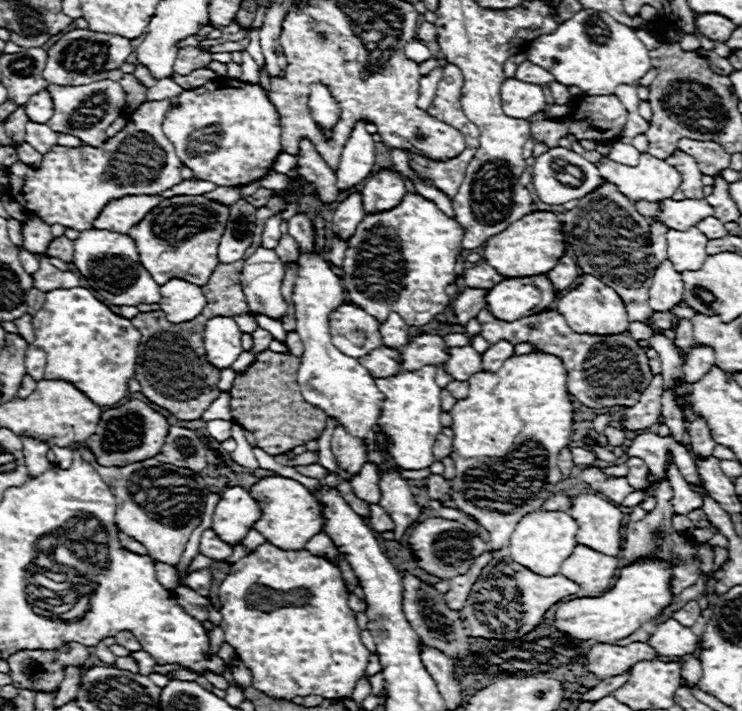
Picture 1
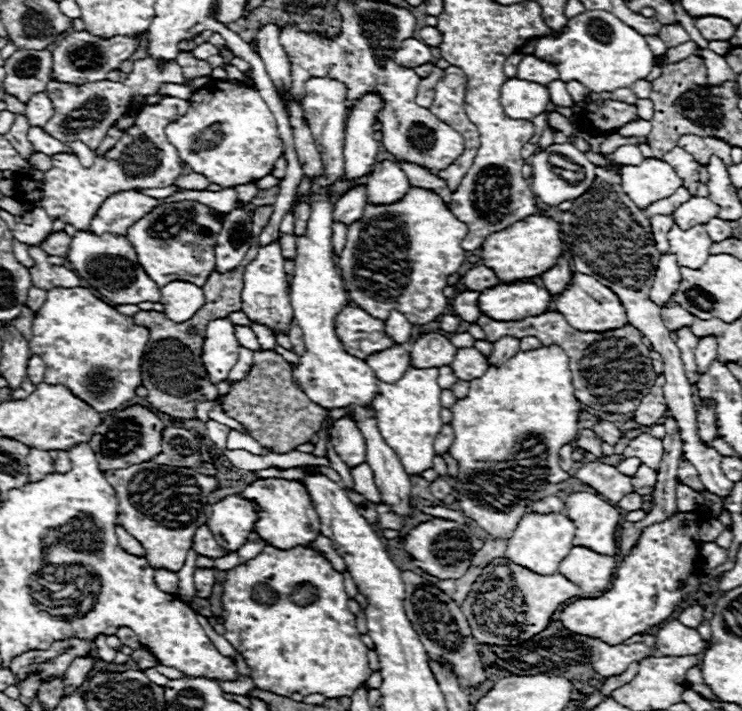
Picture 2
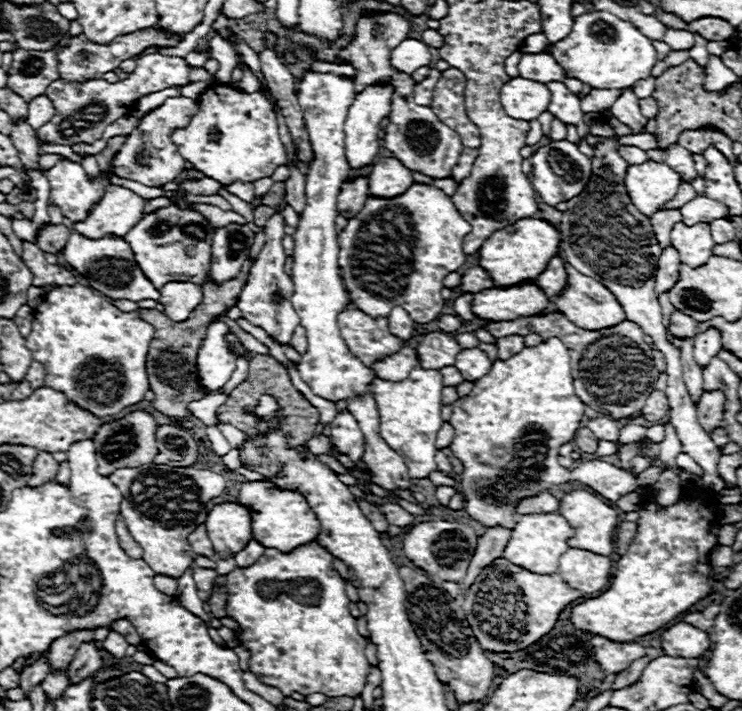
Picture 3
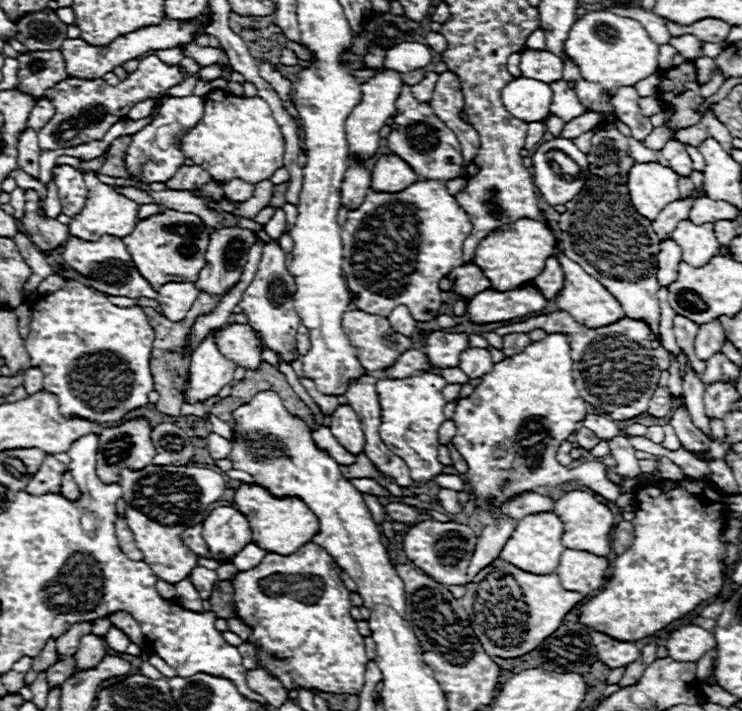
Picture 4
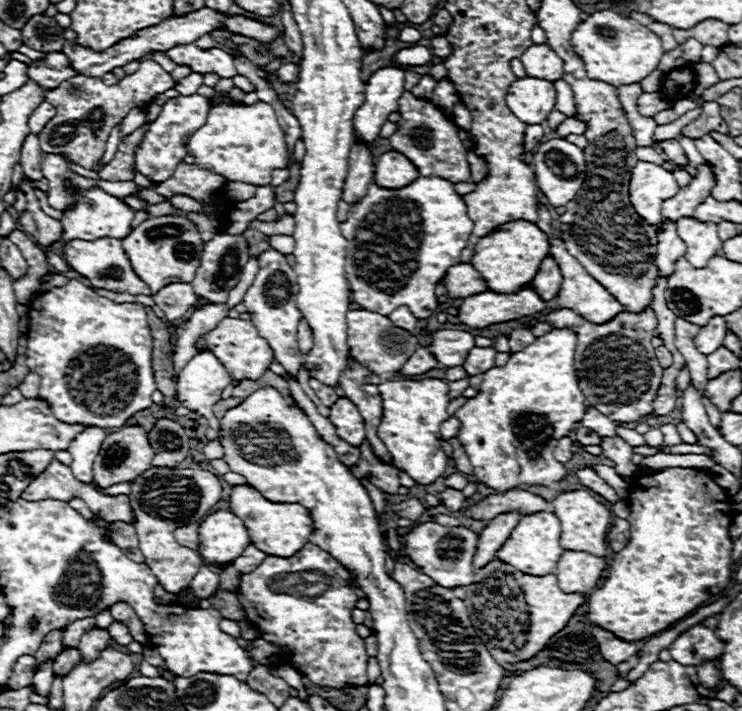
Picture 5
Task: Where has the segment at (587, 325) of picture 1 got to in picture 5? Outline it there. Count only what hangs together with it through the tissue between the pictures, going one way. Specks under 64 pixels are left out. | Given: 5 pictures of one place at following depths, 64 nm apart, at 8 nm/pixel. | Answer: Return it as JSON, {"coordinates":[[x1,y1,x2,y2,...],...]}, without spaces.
{"coordinates":[[538,206,538,210,540,210,538,226,540,226,542,230,546,230,546,234,550,234,550,256,556,258,556,262,558,262,558,266,560,266,560,270,562,270,562,276,564,276,564,282,562,282,562,286,560,286,560,290,558,290,558,296,556,296,560,308,574,310,578,316,586,318,586,320,592,322,592,324,604,324,604,322,610,322,612,318,616,318,616,316,622,312,622,304,620,304,612,294,608,294,608,290,606,290,604,286,600,286,600,284,582,268,582,264,580,264,574,256,568,254,568,250,564,248,564,242,554,234,554,230,552,230,552,226,550,226,550,212,548,212,544,206]]}

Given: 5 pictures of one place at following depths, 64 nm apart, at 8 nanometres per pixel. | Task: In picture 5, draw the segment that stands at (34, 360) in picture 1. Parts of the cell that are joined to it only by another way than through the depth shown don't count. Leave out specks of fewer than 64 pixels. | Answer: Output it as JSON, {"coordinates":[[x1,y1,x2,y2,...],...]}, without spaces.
{"coordinates":[[30,372,18,388,22,390,24,398,34,398,34,396,38,396,38,390,40,390,40,376,34,374,34,372]]}

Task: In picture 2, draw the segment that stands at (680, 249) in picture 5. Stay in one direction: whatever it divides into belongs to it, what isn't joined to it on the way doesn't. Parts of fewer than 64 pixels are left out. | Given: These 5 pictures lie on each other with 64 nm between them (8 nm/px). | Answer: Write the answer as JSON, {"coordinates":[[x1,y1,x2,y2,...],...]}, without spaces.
{"coordinates":[[664,254,654,274,654,284,650,288,650,300,660,308,668,306,668,302,672,302,672,296,680,288,680,282,682,282,680,268,676,264,674,254]]}

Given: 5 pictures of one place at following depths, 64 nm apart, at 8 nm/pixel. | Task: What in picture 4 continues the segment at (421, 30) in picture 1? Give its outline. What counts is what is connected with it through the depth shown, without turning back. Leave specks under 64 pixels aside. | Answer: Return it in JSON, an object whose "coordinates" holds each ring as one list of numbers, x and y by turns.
{"coordinates":[[428,32,424,38,426,38,426,44,428,44,432,50,436,50,436,52,440,52,440,50,446,48,446,40,444,40,442,34,438,34,438,32]]}

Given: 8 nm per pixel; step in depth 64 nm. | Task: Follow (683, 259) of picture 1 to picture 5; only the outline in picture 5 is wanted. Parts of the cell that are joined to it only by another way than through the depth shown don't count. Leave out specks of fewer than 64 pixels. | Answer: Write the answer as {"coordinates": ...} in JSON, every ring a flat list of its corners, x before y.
{"coordinates":[[680,218,676,222,676,232,686,244,686,260,702,268,708,260,722,250,722,240,718,238,718,228,714,222,698,222,696,218]]}

